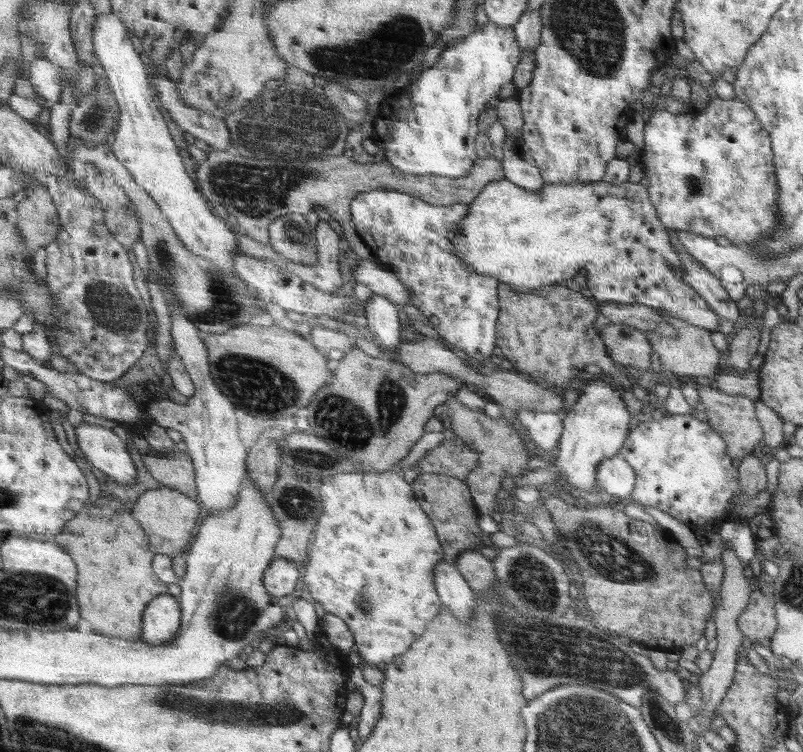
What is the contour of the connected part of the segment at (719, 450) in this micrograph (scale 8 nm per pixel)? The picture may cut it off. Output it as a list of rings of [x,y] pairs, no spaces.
[[[690,413],[664,414],[660,420],[641,418],[633,432],[621,446],[622,458],[634,469],[636,477],[634,488],[628,500],[639,502],[643,506],[654,506],[658,510],[673,516],[690,529],[706,530],[706,526],[720,525],[719,519],[726,513],[726,506],[734,496],[741,494],[741,482],[738,469],[732,465],[728,446],[722,434],[708,423],[700,421]]]

